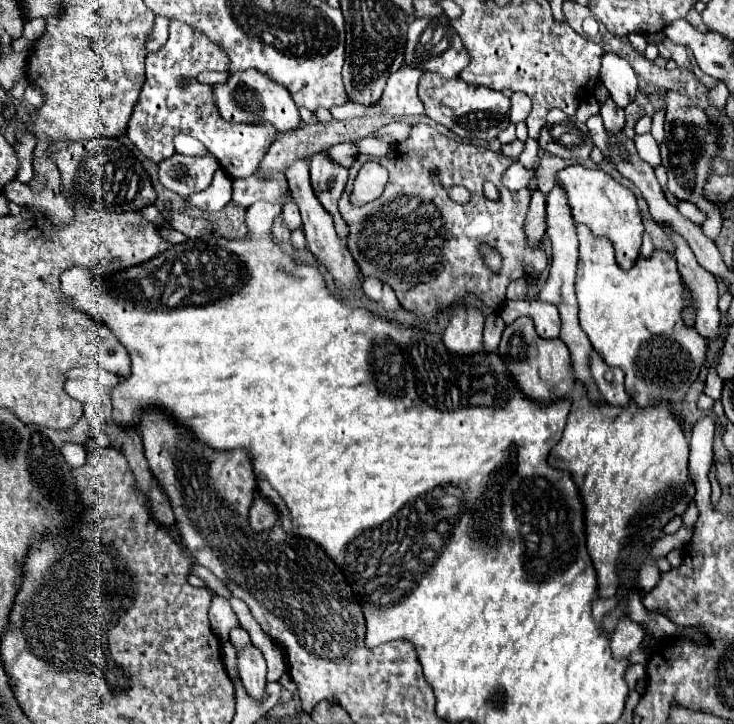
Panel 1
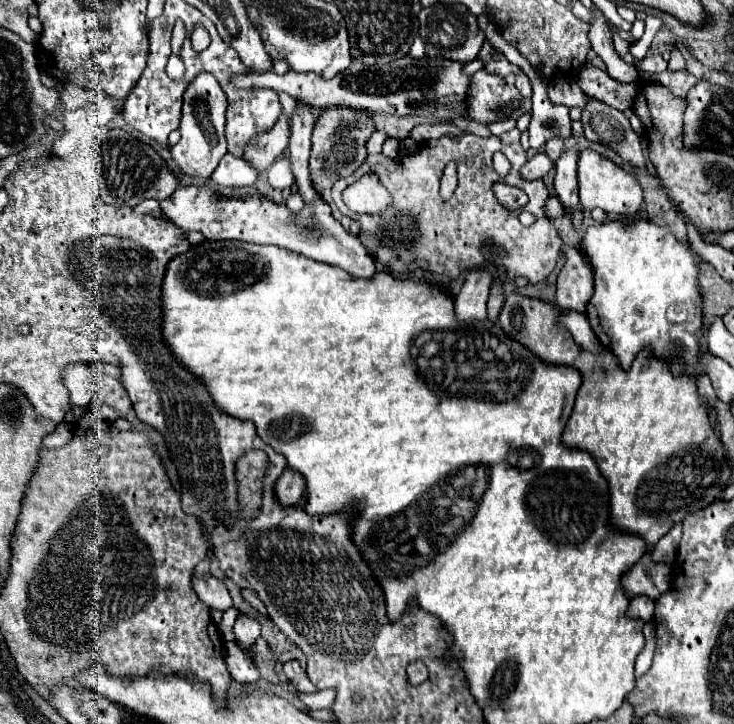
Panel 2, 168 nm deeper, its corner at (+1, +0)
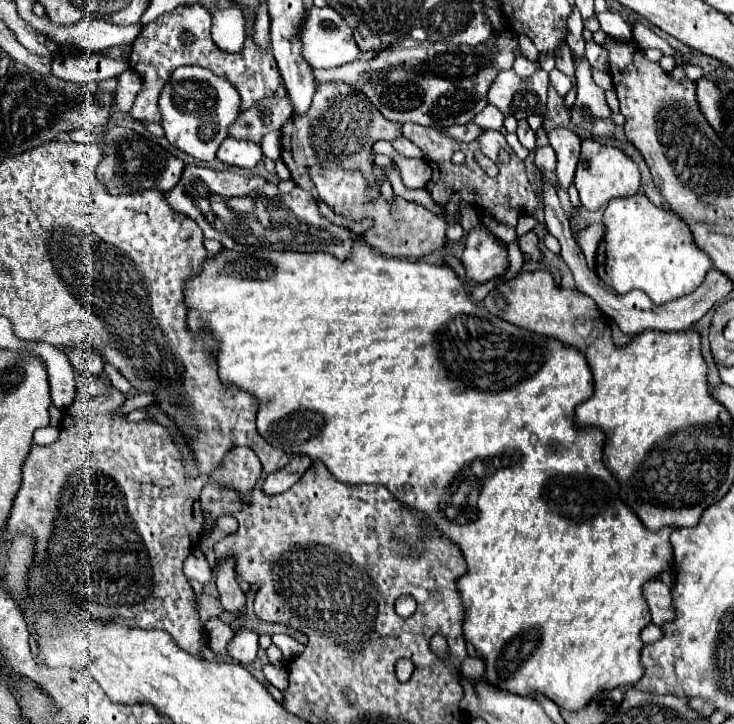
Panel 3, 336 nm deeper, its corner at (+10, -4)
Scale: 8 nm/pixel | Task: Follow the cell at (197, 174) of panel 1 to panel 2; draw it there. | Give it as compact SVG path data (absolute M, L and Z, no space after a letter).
M199 73L185 89L183 93L183 117L179 125L181 141L171 147L175 163L181 167L187 175L197 177L211 177L213 169L219 165L221 157L227 153L227 141L225 141L225 109L227 109L227 97L217 79L209 73Z

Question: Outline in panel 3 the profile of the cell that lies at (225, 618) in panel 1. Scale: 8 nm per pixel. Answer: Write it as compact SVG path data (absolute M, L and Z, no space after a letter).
M192 549L192 557L184 561L184 575L186 579L196 579L200 585L208 585L212 581L212 567L208 565L206 557L200 553L200 549Z

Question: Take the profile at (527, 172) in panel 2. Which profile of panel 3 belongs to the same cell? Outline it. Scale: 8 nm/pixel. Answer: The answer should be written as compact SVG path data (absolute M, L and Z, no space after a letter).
M550 145L546 147L540 147L538 153L536 153L536 159L534 159L534 165L540 173L552 173L556 169L556 155L554 155L554 149Z

